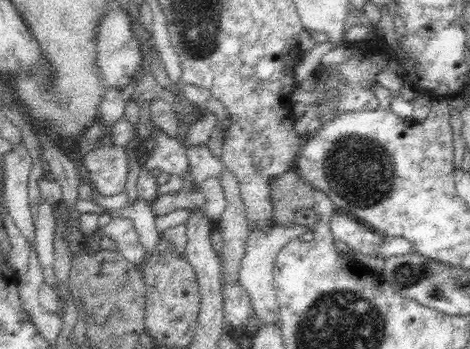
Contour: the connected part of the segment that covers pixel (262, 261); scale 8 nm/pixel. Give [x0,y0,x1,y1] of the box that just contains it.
[238,222,308,327]

